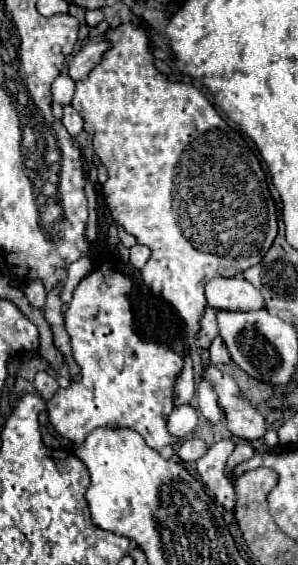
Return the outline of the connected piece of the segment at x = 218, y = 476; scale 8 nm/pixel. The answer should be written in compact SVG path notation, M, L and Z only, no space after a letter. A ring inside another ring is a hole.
M219 441L209 447L209 451L197 459L197 473L205 487L215 495L215 499L229 511L235 511L234 486L225 475L225 463L233 453L233 441Z

